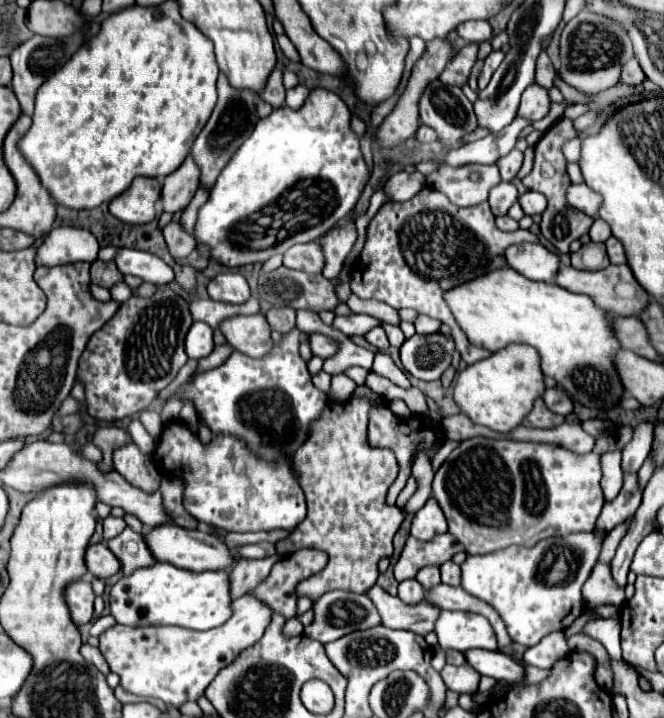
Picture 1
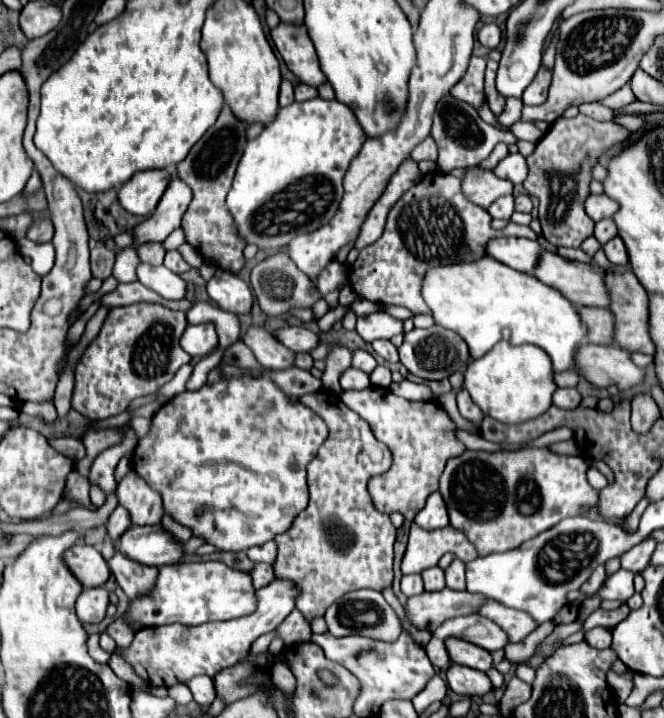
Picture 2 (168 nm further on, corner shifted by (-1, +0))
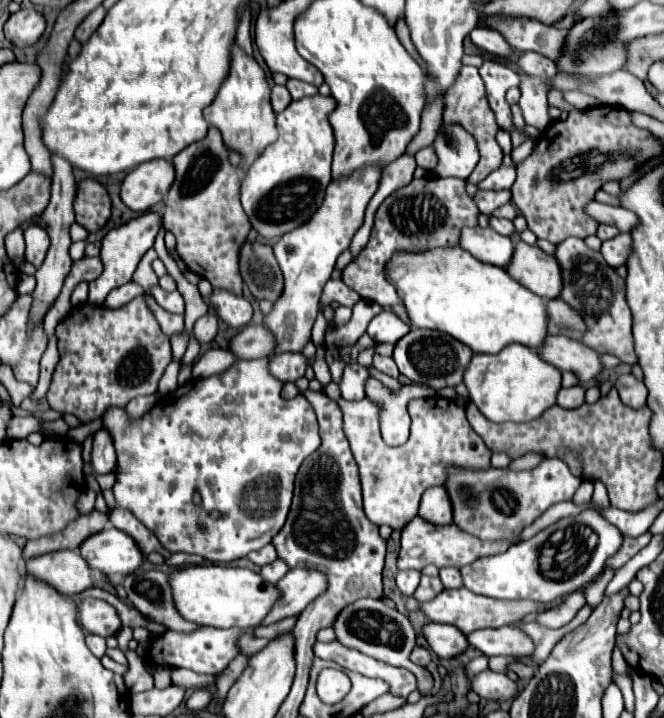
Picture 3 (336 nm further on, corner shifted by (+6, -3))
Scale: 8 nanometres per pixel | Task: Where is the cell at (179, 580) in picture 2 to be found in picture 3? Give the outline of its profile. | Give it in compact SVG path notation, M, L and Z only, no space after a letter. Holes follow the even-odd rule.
M196 565L178 569L168 577L174 607L186 621L208 627L256 627L278 599L272 583L264 583L258 573L250 569L224 567L224 565Z

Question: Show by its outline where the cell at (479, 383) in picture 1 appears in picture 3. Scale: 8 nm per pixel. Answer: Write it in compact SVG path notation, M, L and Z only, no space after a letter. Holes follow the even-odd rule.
M512 343L496 355L474 355L464 371L464 385L468 389L470 401L476 403L486 419L494 423L524 423L538 419L540 413L556 403L560 377L560 371L550 363L544 363L536 351Z

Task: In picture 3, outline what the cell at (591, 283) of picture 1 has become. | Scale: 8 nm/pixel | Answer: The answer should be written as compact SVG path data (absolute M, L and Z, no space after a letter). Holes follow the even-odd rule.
M524 241L516 243L516 255L506 267L518 283L528 287L532 293L542 299L558 299L562 293L562 269L556 257L546 255L536 245L526 245Z

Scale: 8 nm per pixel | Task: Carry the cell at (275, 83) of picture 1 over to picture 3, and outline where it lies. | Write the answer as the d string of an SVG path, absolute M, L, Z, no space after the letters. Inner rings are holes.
M282 85L272 87L272 109L274 109L274 113L284 111L290 105L290 101L292 101L292 97L290 97L286 87L282 87Z

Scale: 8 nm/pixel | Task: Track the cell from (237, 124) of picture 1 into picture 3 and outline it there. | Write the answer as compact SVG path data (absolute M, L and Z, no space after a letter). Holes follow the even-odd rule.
M210 127L202 141L188 145L176 155L172 161L176 179L166 195L164 229L176 237L178 255L192 273L206 277L214 287L224 287L242 295L240 247L244 245L250 227L238 199L238 169L232 167L228 157L230 147L224 143L222 133L216 127Z

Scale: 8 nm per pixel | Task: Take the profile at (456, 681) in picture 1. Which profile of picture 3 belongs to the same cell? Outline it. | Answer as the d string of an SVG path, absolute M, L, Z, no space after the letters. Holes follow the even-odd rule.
M482 671L472 677L470 689L482 699L512 699L516 695L516 683L506 677L506 673Z

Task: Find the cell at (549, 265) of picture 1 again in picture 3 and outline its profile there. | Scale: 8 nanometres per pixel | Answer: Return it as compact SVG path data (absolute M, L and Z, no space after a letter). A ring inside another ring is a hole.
M474 227L464 231L460 237L460 247L472 253L478 261L506 267L514 255L514 243L510 237L504 237L490 227Z

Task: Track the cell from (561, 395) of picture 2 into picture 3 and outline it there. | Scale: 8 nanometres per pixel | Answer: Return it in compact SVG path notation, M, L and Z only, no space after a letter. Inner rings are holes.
M574 385L570 389L560 389L556 395L556 405L564 407L564 409L576 409L584 403L584 387Z

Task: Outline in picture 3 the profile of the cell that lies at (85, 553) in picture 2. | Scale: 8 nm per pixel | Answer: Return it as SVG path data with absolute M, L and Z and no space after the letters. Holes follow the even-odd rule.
M54 551L26 563L26 573L52 583L60 593L76 597L92 587L92 569L78 551Z

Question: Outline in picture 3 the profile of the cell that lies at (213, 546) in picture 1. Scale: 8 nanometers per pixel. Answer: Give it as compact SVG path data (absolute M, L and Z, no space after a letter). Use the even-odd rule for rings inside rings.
M108 527L80 545L80 553L88 559L92 569L98 569L106 575L130 575L144 563L144 553L136 541L116 529Z

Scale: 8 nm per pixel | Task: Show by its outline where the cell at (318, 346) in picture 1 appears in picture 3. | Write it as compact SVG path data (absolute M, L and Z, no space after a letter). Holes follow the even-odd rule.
M262 325L244 327L232 341L230 349L240 355L240 359L262 359L276 351L276 337Z

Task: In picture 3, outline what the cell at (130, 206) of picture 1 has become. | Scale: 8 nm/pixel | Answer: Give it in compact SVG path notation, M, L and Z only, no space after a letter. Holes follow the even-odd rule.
M156 159L156 163L142 163L122 181L120 199L128 209L144 213L166 199L172 179L172 163L164 163L162 159Z

